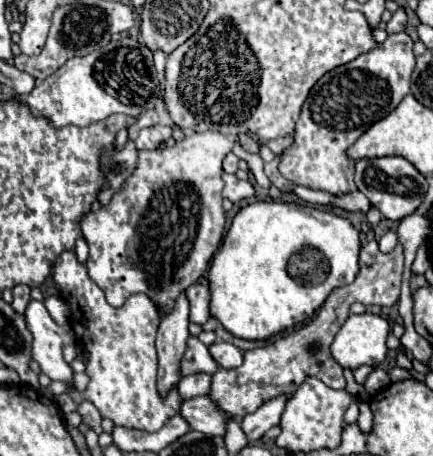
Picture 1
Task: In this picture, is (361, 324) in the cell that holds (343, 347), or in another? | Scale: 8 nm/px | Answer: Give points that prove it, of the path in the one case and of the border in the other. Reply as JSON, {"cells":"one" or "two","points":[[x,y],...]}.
{"cells":"one","points":[[350,336]]}

